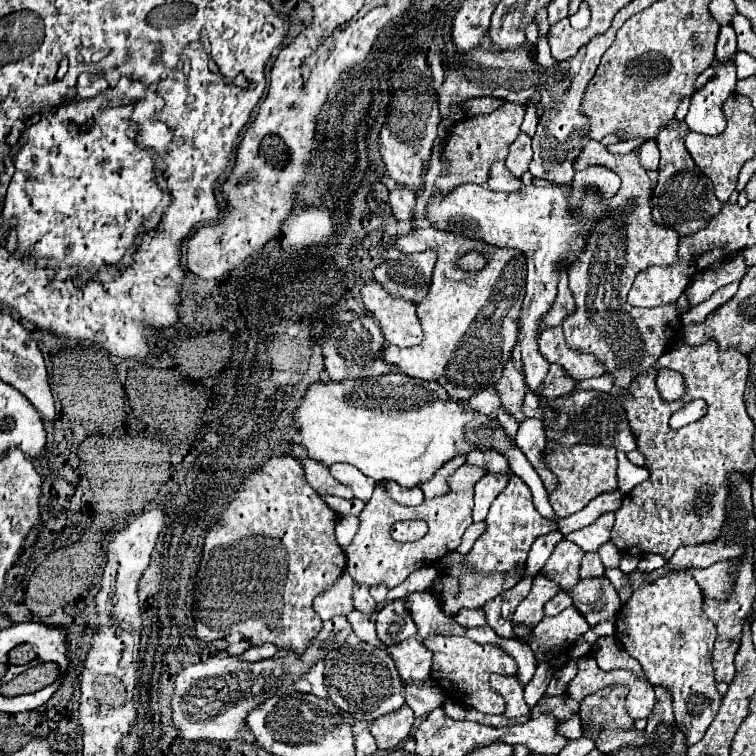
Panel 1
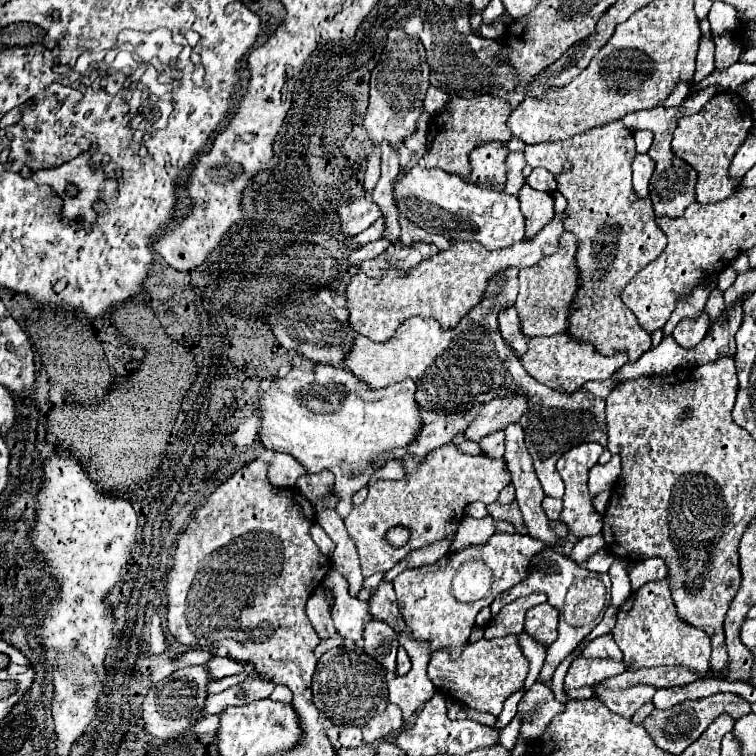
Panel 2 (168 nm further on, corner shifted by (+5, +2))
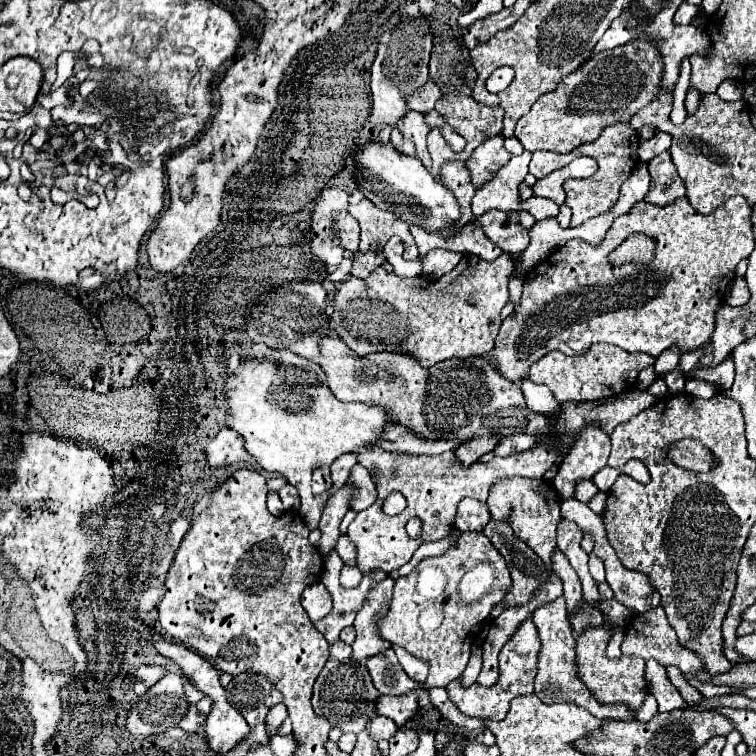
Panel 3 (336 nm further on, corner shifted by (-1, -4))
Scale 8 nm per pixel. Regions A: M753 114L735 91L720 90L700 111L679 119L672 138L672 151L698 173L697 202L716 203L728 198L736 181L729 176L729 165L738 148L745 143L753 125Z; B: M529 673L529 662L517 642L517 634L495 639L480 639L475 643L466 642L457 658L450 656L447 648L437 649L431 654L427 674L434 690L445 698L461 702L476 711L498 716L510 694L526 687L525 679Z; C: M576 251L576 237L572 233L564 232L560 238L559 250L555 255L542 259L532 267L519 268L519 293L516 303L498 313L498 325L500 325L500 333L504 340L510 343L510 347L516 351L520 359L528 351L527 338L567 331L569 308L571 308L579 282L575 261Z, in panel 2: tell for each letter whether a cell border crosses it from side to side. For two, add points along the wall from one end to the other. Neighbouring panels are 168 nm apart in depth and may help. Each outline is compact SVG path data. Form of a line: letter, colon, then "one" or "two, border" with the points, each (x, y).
A: one
B: one
C: two, border (515, 305), (520, 330), (527, 337)

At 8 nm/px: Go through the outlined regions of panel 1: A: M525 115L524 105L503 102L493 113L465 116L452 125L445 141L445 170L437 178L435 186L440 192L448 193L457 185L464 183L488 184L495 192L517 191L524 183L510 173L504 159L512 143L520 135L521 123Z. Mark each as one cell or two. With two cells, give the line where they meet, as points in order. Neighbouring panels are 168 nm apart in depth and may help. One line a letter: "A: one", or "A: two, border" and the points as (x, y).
A: two, border (503, 161), (496, 160), (489, 167), (487, 183)

